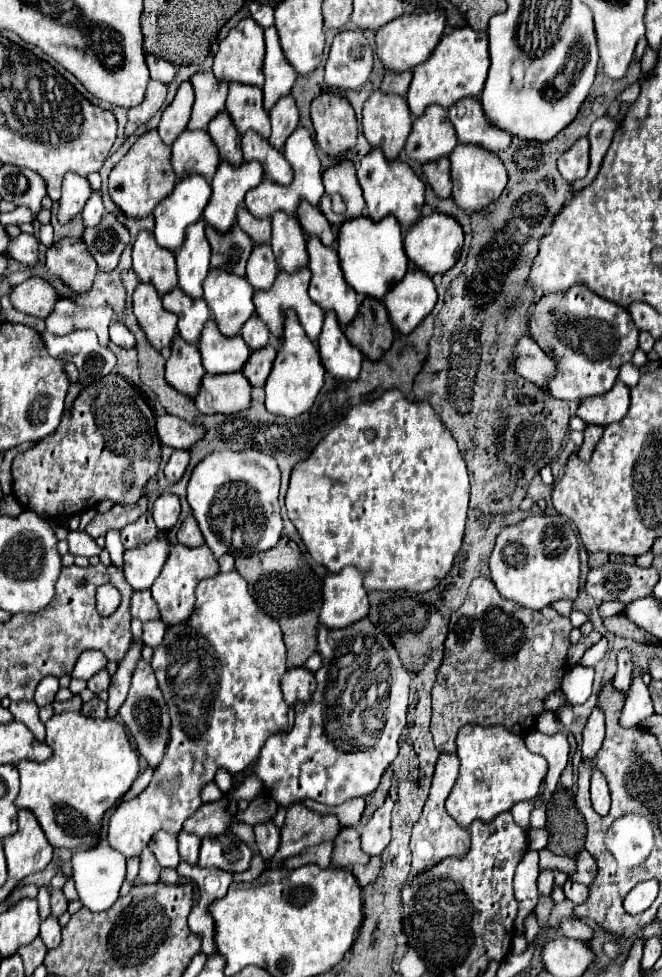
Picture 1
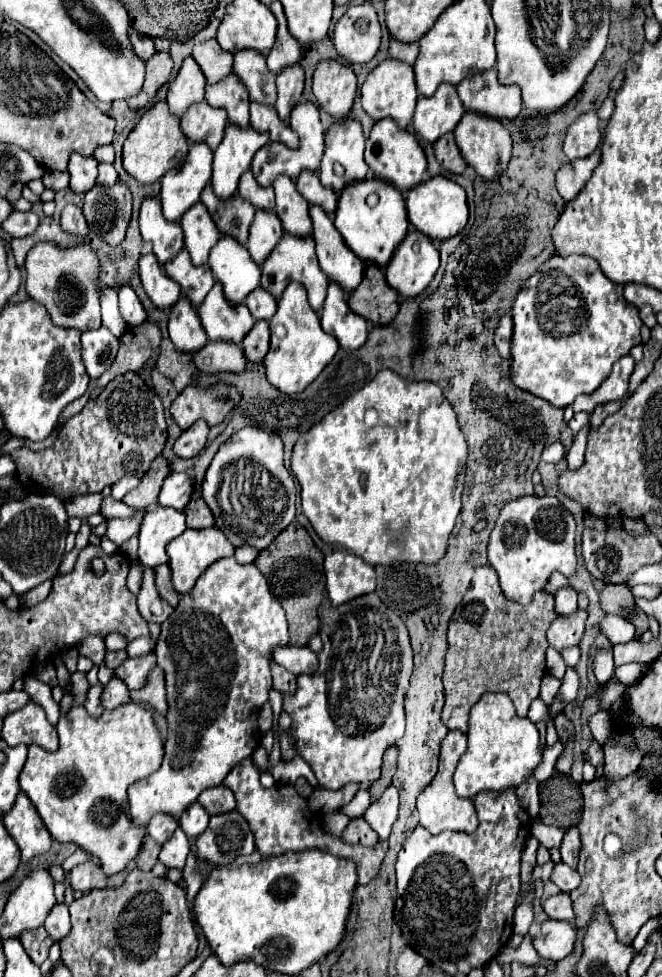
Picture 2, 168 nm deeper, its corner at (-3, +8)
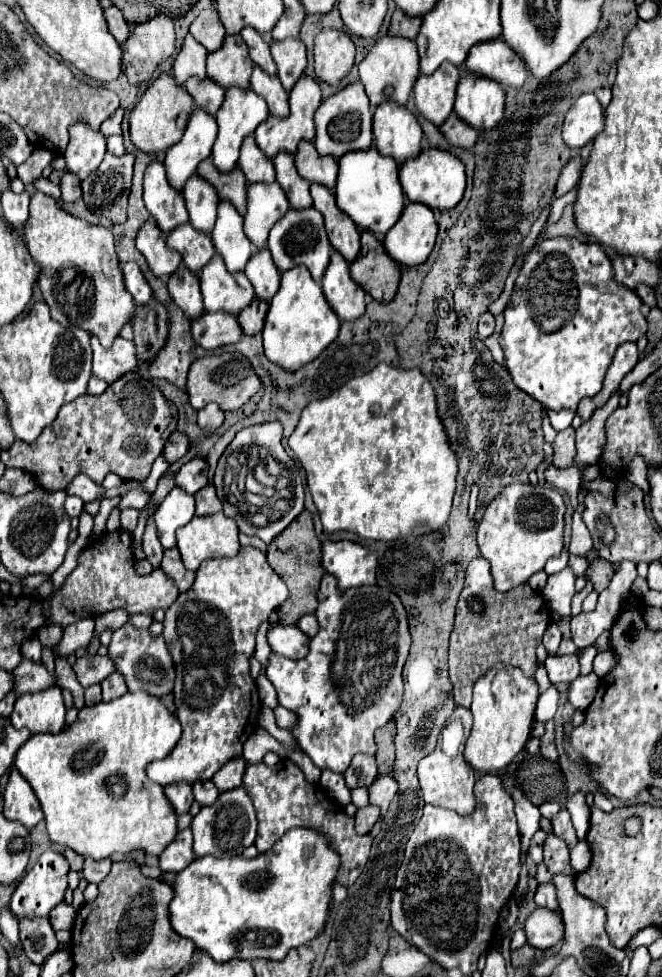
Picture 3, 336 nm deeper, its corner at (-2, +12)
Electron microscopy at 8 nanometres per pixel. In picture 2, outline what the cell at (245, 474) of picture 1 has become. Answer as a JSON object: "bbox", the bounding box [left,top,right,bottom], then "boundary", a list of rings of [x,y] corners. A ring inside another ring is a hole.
{"bbox":[201,428,295,548],"boundary":[[[261,428],[233,434],[211,460],[201,482],[201,496],[211,508],[215,526],[237,546],[267,548],[295,518],[295,480],[283,466],[283,442]]]}

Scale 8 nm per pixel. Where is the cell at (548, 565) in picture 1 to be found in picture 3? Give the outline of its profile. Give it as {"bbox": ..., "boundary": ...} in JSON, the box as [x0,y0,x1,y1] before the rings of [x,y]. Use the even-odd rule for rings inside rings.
{"bbox":[478,484,564,592],"boundary":[[[508,484],[484,510],[478,524],[478,548],[490,562],[494,588],[508,592],[524,584],[534,572],[544,570],[548,558],[564,546],[564,500],[558,490],[532,484]]]}

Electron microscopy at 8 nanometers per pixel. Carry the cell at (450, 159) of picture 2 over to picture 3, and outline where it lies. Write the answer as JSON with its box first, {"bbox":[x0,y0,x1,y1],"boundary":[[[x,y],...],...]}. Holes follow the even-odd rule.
{"bbox":[440,112,478,150],"boundary":[[[454,112],[446,118],[446,122],[440,126],[440,130],[446,134],[446,138],[450,140],[452,146],[462,146],[466,150],[470,150],[478,138],[478,130],[472,128],[470,124],[466,124],[464,120],[460,120]]]}

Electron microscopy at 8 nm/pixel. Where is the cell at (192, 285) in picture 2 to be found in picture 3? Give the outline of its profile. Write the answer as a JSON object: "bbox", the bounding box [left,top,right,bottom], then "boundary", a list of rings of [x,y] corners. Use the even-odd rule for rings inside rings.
{"bbox":[168,222,216,272],"boundary":[[[188,222],[168,234],[168,244],[170,244],[170,248],[174,248],[182,254],[184,264],[192,272],[198,272],[216,252],[212,238],[210,238],[210,232],[196,230]]]}

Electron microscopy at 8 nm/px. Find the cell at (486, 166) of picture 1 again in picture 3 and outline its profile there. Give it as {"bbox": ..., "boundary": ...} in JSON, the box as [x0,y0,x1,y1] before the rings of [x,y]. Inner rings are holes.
{"bbox":[454,72,504,130],"boundary":[[[462,72],[454,112],[478,130],[490,130],[502,120],[504,88],[486,76]]]}

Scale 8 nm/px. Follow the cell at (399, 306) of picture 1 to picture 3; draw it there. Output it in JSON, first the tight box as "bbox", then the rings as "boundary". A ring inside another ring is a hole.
{"bbox":[386,204,438,266],"boundary":[[[406,204],[398,222],[386,232],[386,252],[402,266],[422,264],[436,242],[438,224],[426,204]]]}

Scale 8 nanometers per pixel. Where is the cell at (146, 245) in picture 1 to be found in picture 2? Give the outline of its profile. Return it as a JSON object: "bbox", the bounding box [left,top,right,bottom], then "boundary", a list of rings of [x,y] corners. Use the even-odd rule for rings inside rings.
{"bbox":[139,198,183,266],"boundary":[[[157,198],[143,200],[139,230],[141,230],[143,242],[153,244],[153,254],[161,266],[173,260],[183,248],[183,230],[179,228],[179,224],[167,224],[163,220]]]}

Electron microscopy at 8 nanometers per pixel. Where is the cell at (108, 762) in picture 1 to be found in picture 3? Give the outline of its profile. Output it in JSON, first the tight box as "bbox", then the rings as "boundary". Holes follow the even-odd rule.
{"bbox":[14,690,182,860],"boundary":[[[144,690],[140,692],[128,692],[126,696],[122,698],[116,698],[112,702],[100,702],[96,706],[84,706],[78,714],[78,720],[74,724],[70,724],[66,730],[62,730],[60,734],[34,734],[30,736],[30,740],[18,750],[16,754],[16,760],[14,760],[14,766],[20,770],[20,774],[30,782],[30,786],[34,788],[40,804],[42,804],[42,812],[44,812],[44,820],[46,820],[46,826],[48,826],[48,834],[50,834],[50,840],[56,842],[56,844],[62,844],[62,846],[68,846],[72,850],[76,850],[78,854],[82,856],[90,856],[94,860],[104,860],[108,858],[110,854],[114,852],[132,852],[132,850],[144,850],[146,854],[160,854],[178,834],[178,816],[172,808],[172,804],[168,802],[166,794],[164,794],[164,788],[156,782],[150,782],[150,778],[146,776],[146,766],[152,762],[152,760],[160,760],[164,758],[174,746],[176,742],[180,740],[182,736],[182,726],[180,726],[180,720],[176,718],[176,714],[172,714],[158,696],[152,696]]]}

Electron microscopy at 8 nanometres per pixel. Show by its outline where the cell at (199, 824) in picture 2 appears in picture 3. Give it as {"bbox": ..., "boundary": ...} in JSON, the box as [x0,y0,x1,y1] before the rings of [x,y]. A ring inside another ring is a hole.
{"bbox":[194,780,218,806],"boundary":[[[212,780],[208,782],[194,782],[194,796],[196,796],[196,802],[200,802],[200,806],[208,806],[208,804],[214,804],[216,798],[218,798],[218,788]]]}

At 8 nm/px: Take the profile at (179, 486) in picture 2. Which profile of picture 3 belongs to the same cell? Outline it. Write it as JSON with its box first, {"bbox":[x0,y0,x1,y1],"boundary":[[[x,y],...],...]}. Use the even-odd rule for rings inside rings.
{"bbox":[176,458,208,494],"boundary":[[[194,458],[182,464],[182,468],[176,474],[176,486],[186,488],[186,492],[196,494],[206,484],[208,484],[208,462],[204,458]]]}

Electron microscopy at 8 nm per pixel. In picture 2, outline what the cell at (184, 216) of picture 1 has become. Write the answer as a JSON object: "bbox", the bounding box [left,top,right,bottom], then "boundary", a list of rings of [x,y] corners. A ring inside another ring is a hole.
{"bbox":[161,144,213,222],"boundary":[[[191,144],[183,166],[163,176],[161,206],[165,220],[179,222],[181,216],[199,202],[201,192],[211,180],[211,162],[213,152],[207,144]]]}

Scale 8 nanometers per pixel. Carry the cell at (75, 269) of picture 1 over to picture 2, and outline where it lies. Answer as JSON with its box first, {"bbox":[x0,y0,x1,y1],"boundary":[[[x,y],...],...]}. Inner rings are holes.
{"bbox":[61,204,89,238],"boundary":[[[67,204],[61,212],[61,228],[67,232],[67,234],[73,234],[77,238],[85,238],[89,228],[87,228],[87,222],[85,222],[85,216],[81,212],[79,206],[75,204]]]}

